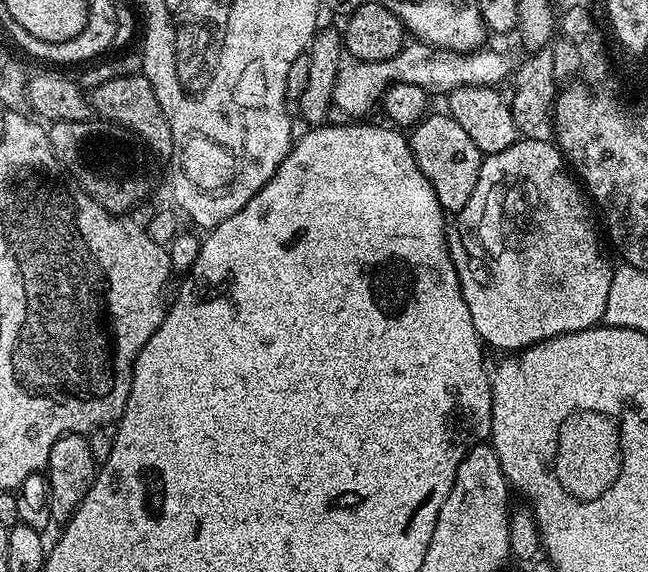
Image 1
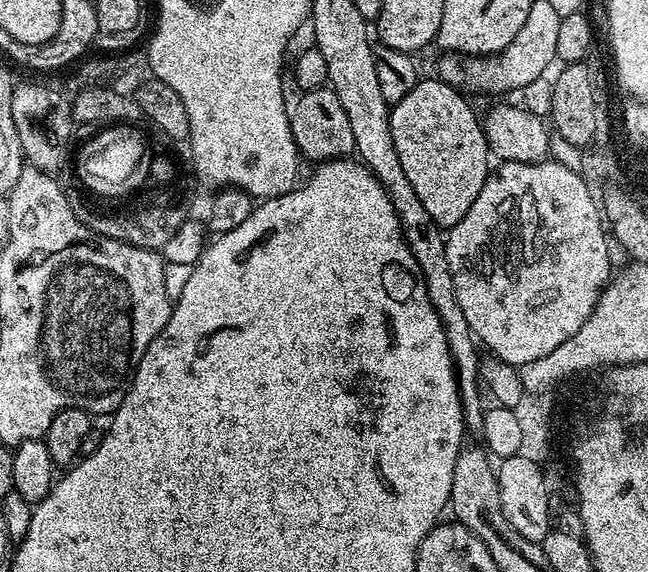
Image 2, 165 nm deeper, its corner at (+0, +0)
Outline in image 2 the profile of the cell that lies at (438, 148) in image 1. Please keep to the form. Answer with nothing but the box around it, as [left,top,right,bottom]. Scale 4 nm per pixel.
[388,78,490,230]

